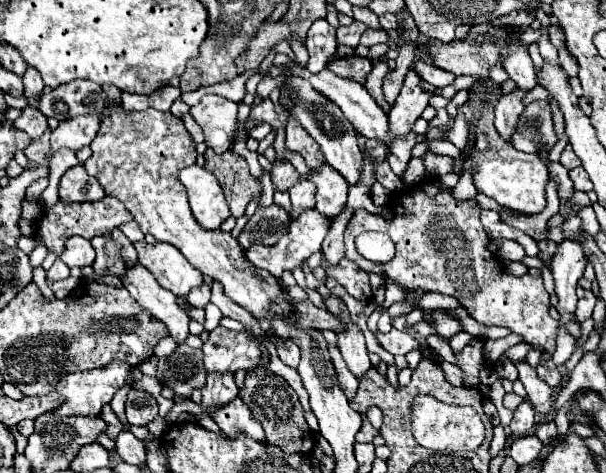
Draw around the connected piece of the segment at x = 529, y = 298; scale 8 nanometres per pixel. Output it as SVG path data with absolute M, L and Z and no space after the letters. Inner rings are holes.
M432 179L432 181L424 181L420 185L414 185L410 189L402 189L398 193L390 195L390 209L394 211L394 215L390 219L380 217L380 215L370 215L364 209L354 211L350 223L344 231L344 249L346 249L346 257L350 261L358 263L366 273L376 273L384 281L394 281L404 293L408 293L408 291L414 293L414 291L422 289L424 293L450 295L450 297L458 299L464 305L464 309L470 313L470 317L474 317L478 323L488 325L488 327L490 325L508 327L512 333L522 335L522 341L532 345L534 349L546 351L548 355L554 353L554 343L558 337L560 323L550 317L550 295L544 289L542 275L526 273L522 277L514 277L514 275L508 275L504 271L500 259L496 259L496 255L492 255L488 249L490 239L484 233L484 227L480 223L480 209L476 205L476 201L458 203L450 195L450 189L446 189L438 179ZM364 231L388 233L396 245L396 257L384 265L374 265L368 259L364 259L356 251L356 245L354 245L354 239Z

